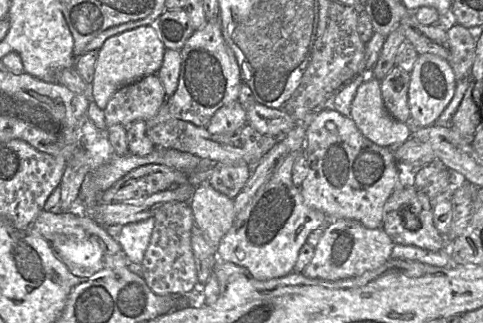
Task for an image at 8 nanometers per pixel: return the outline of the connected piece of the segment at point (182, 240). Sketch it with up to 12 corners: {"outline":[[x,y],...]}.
{"outline":[[188,202],[165,204],[140,266],[159,296],[196,292]]}

